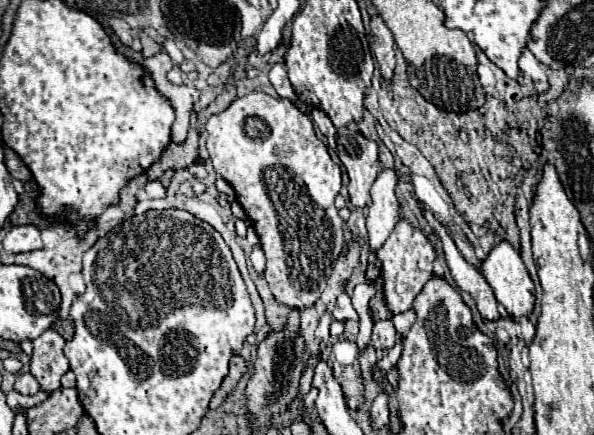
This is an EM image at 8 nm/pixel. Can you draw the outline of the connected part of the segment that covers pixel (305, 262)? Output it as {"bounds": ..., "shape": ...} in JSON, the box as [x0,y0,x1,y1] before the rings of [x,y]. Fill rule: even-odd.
{"bounds":[207,92,343,310],"shape":[[[251,92],[237,98],[227,110],[207,120],[207,150],[215,172],[233,186],[237,202],[247,212],[263,254],[267,258],[265,280],[279,304],[295,310],[313,306],[327,286],[327,278],[343,246],[343,220],[335,208],[335,196],[342,188],[341,168],[331,160],[327,146],[317,138],[313,122],[293,102],[273,98],[265,92]]]}

